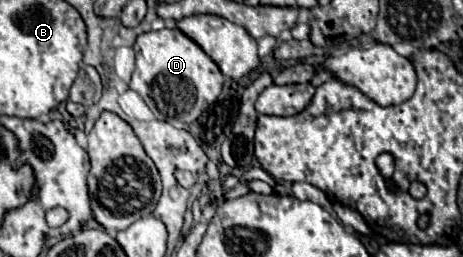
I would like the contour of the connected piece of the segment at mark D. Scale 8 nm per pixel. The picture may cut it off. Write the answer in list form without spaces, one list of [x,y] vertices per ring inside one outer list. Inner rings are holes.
[[[163,28],[157,32],[139,34],[133,50],[137,66],[129,86],[145,100],[155,118],[191,124],[218,100],[223,86],[219,66],[181,30]]]

